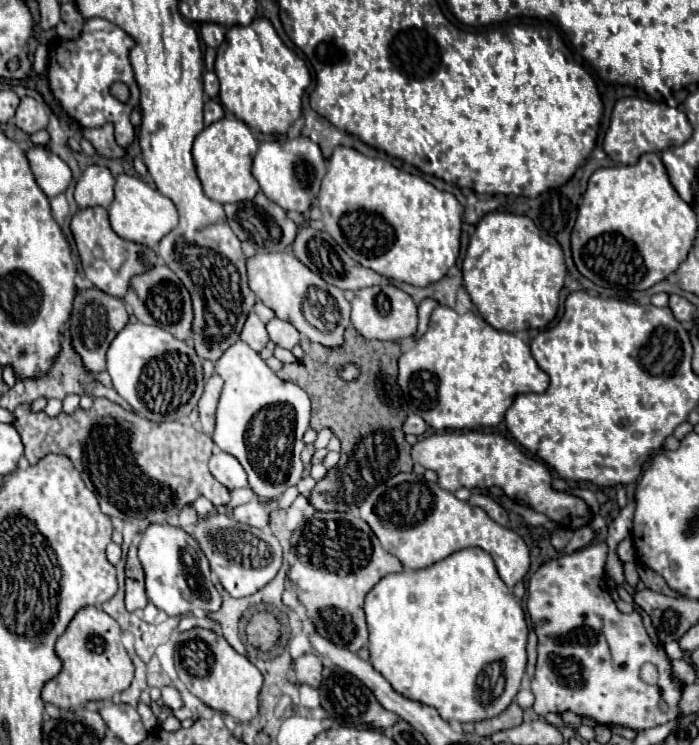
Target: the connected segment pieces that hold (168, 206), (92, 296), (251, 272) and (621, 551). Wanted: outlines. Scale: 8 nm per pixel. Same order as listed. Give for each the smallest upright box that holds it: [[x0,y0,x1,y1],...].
[[108,174,178,248],[70,288,128,374],[246,252,350,348],[616,538,636,562]]

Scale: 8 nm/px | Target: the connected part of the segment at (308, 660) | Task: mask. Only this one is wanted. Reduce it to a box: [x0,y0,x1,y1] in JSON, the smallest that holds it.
[294,654,322,688]

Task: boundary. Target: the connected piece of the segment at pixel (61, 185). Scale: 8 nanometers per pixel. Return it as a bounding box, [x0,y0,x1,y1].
[26,146,72,198]

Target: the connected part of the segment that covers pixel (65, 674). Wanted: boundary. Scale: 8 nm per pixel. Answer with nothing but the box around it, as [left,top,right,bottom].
[42,608,134,710]

